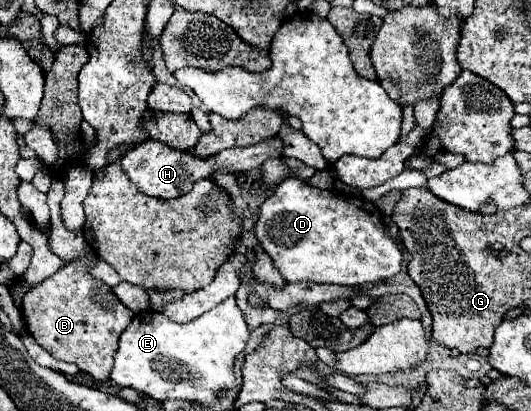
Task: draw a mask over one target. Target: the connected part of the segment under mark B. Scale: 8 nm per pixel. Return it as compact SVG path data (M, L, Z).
M61 267L57 273L47 277L23 297L23 319L27 323L27 331L45 351L61 361L75 363L79 371L91 375L97 381L103 381L111 373L119 335L131 323L133 311L123 307L123 303L119 303L115 295L111 295L111 287L107 287L105 283L95 283L95 279L91 279L91 275L83 271L83 267Z

